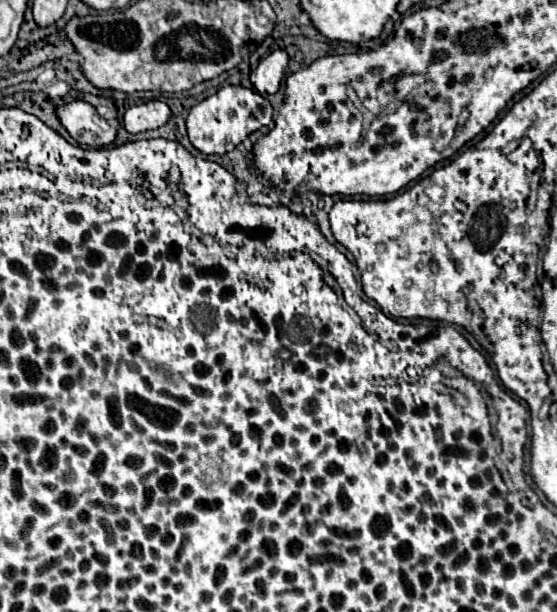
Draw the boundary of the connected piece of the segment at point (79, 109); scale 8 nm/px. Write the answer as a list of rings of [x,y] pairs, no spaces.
[[[72,102],[58,108],[58,118],[74,140],[86,146],[108,146],[116,140],[118,118],[102,118],[88,102]]]

